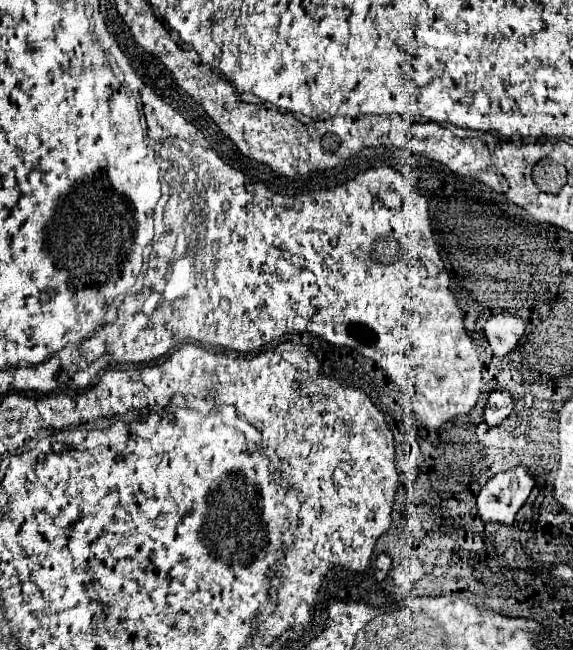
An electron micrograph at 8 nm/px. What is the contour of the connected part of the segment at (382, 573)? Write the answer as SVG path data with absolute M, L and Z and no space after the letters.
M378 555L376 563L374 563L374 575L376 575L376 581L384 581L386 575L388 575L388 569L390 569L390 557L388 555Z

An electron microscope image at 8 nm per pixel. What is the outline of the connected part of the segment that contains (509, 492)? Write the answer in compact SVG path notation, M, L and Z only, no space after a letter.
M524 467L494 475L478 493L480 519L484 523L512 525L532 487L534 479Z

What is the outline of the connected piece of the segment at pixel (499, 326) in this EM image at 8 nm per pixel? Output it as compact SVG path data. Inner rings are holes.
M494 315L486 321L484 335L494 355L508 355L522 339L526 323L514 315Z

